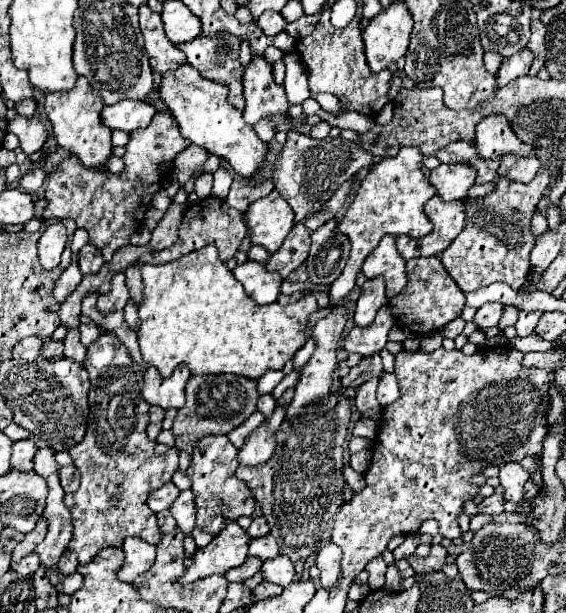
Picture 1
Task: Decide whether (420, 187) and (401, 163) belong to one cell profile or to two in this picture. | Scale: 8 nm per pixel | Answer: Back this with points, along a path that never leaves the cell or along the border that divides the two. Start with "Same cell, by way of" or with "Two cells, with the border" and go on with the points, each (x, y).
Same cell, by way of (404, 180)

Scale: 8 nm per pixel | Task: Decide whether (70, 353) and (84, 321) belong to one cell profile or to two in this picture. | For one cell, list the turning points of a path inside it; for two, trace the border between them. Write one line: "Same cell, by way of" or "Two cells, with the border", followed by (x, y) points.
Two cells, with the border (78, 328), (81, 343), (87, 348)

